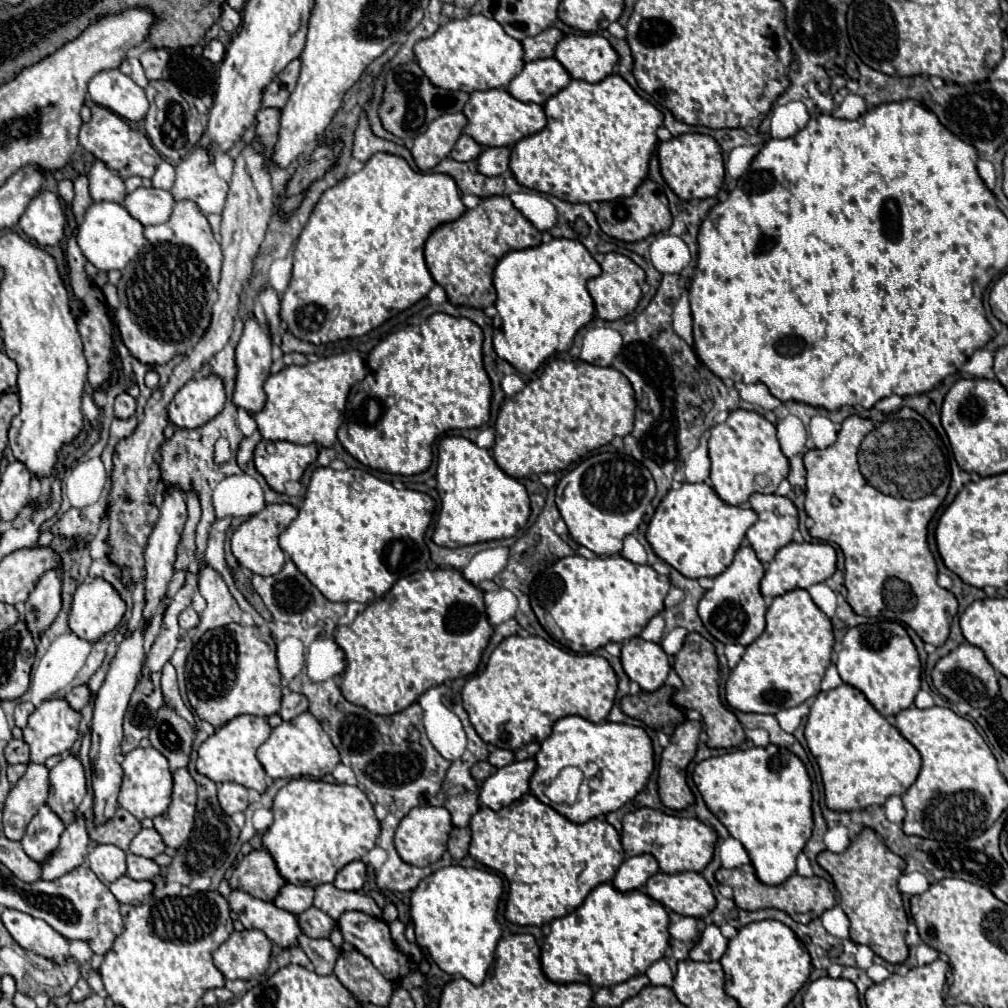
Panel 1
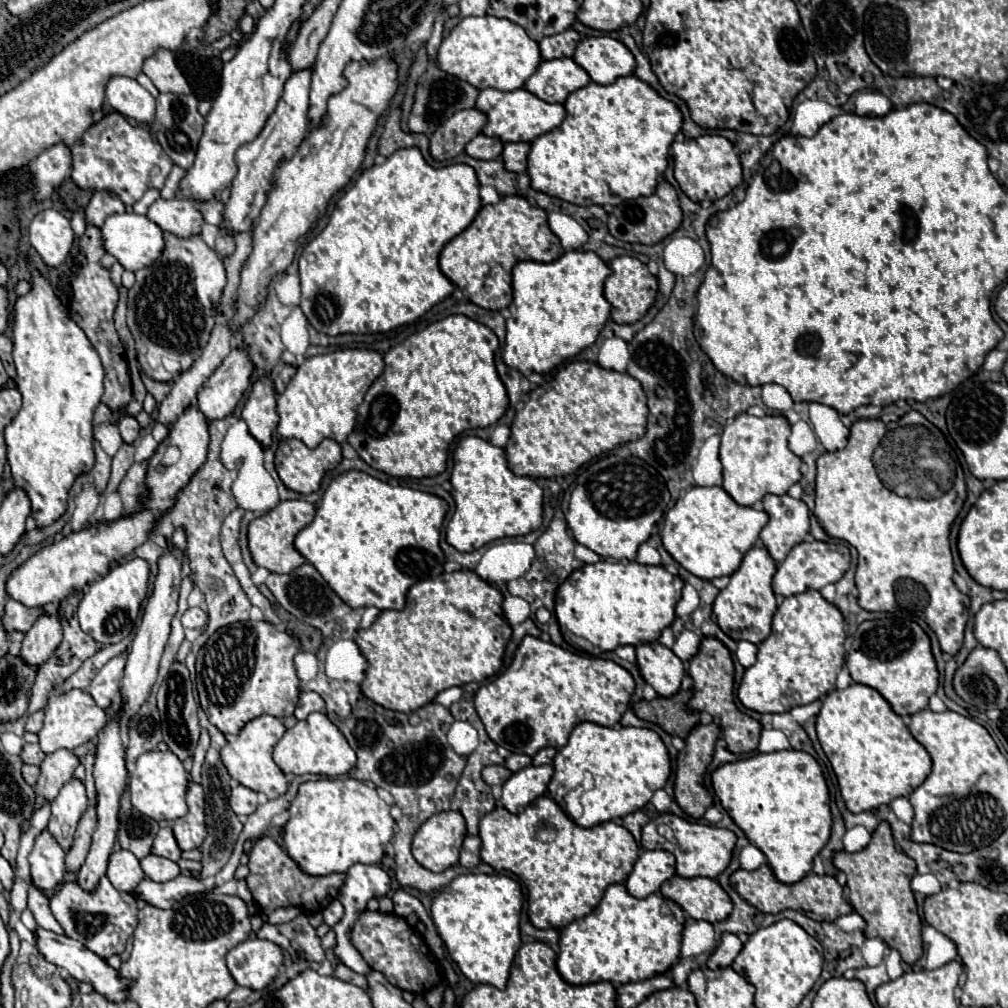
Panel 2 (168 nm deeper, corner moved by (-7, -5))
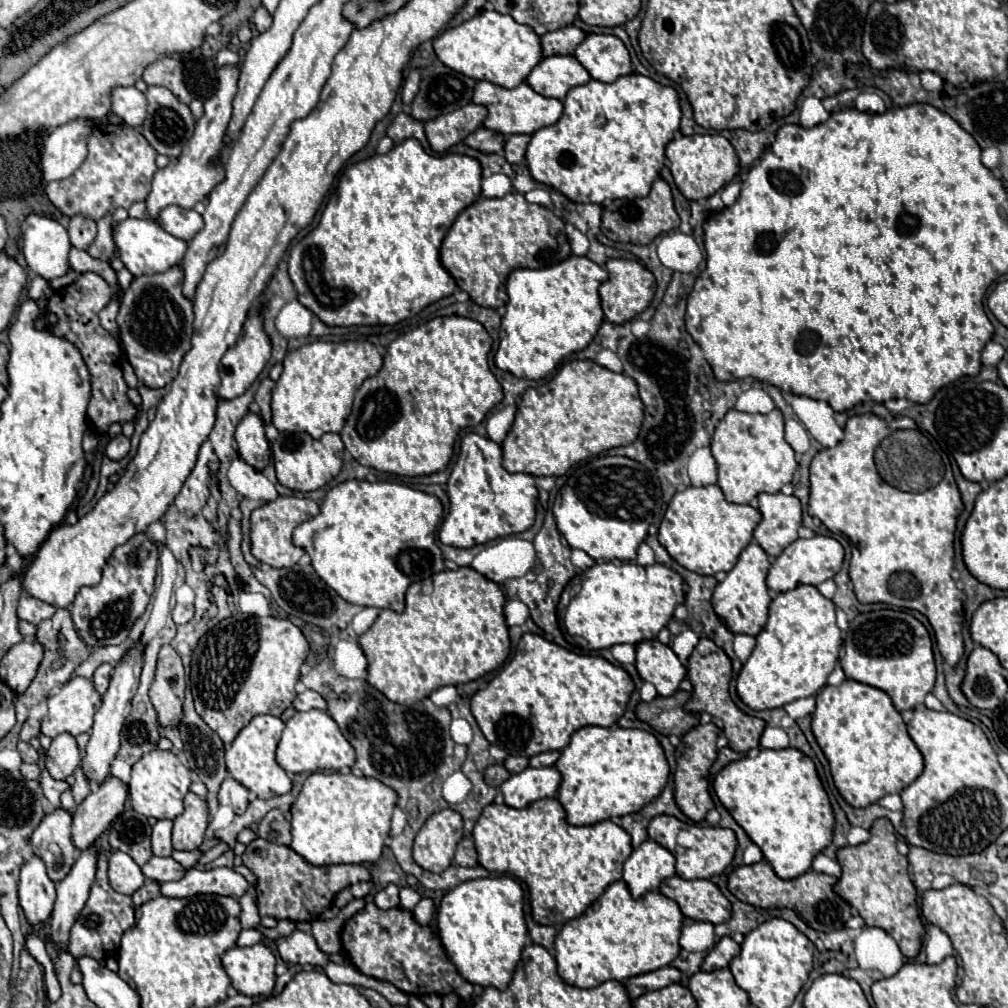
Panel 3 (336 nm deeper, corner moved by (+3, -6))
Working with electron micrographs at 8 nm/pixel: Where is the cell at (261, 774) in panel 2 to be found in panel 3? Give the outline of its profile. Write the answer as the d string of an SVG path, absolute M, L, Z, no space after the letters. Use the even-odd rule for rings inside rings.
M254 716L234 738L234 742L226 748L226 768L232 774L234 780L238 780L242 786L246 786L250 792L254 792L258 798L274 798L290 792L292 780L290 776L278 766L274 752L276 744L280 740L280 734L284 730L284 722L276 716Z

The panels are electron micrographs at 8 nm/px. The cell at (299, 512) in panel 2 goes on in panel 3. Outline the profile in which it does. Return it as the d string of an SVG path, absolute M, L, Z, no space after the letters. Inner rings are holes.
M278 496L276 502L268 502L256 508L250 516L250 544L252 544L250 552L252 556L272 568L294 566L304 554L304 550L292 544L292 530L316 514L318 514L318 504L314 500L296 498L296 496Z

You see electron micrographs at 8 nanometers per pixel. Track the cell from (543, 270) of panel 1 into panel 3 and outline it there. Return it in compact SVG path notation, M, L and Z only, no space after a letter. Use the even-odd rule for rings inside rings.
M570 256L548 268L516 268L506 290L508 304L500 326L500 346L494 362L518 378L540 380L568 354L584 350L604 320L598 288L608 272L586 256Z

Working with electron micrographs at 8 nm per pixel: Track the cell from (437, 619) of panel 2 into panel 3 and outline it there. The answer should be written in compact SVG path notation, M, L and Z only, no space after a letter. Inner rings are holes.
M472 568L444 570L432 574L426 580L414 582L406 592L406 608L402 614L394 610L382 610L368 632L360 636L360 648L368 658L368 684L382 692L390 702L416 704L430 692L446 684L472 682L492 670L496 670L508 656L510 638L508 626L502 614L506 602L504 592L482 574Z

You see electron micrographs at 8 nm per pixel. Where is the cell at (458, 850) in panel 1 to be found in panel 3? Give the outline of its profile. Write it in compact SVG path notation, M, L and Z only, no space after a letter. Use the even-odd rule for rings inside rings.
M462 838L456 846L456 854L454 854L454 864L458 866L476 866L478 858L476 858L476 850L474 850L474 840L472 838Z

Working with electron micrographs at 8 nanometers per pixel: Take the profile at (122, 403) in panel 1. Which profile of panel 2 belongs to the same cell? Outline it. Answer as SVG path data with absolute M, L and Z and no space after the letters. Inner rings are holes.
M124 415L118 421L118 431L120 431L124 443L134 443L138 439L138 435L140 435L140 425L138 425L138 421L134 417Z

